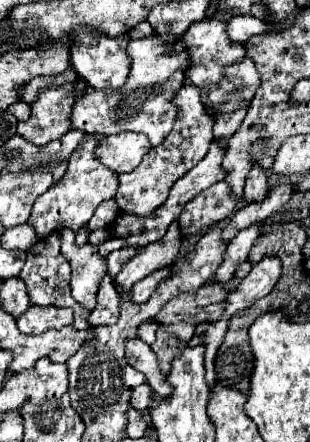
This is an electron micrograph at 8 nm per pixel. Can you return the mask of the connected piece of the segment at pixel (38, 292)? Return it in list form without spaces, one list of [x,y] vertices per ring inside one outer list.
[[[49,234],[47,238],[41,238],[29,252],[27,252],[27,262],[25,262],[25,282],[27,282],[27,290],[29,290],[29,298],[31,304],[39,304],[39,306],[63,306],[63,308],[73,308],[77,314],[79,323],[73,323],[73,327],[77,330],[89,330],[89,310],[83,310],[81,306],[77,306],[77,302],[71,298],[71,290],[69,290],[69,266],[67,260],[63,258],[63,254],[59,252],[61,246],[61,238],[59,234]]]

